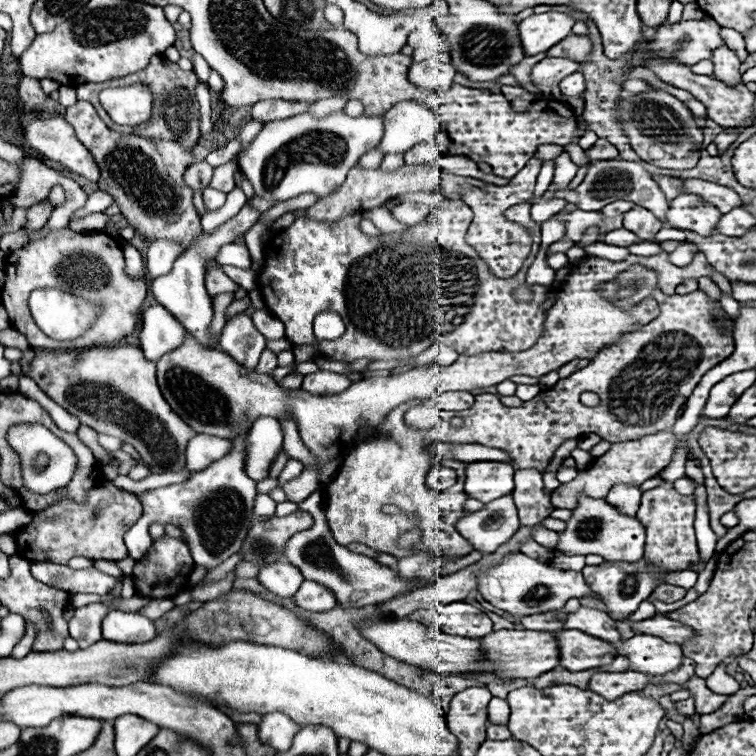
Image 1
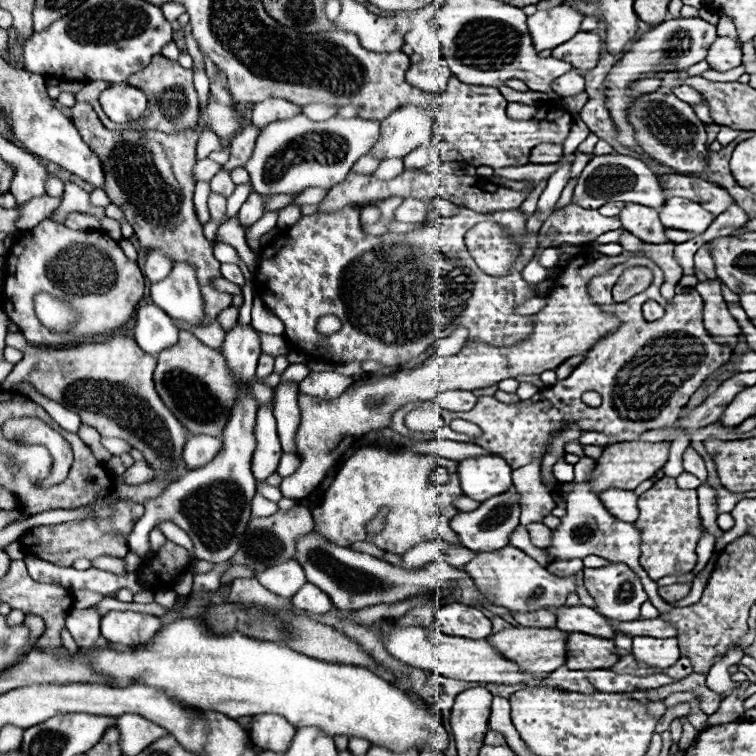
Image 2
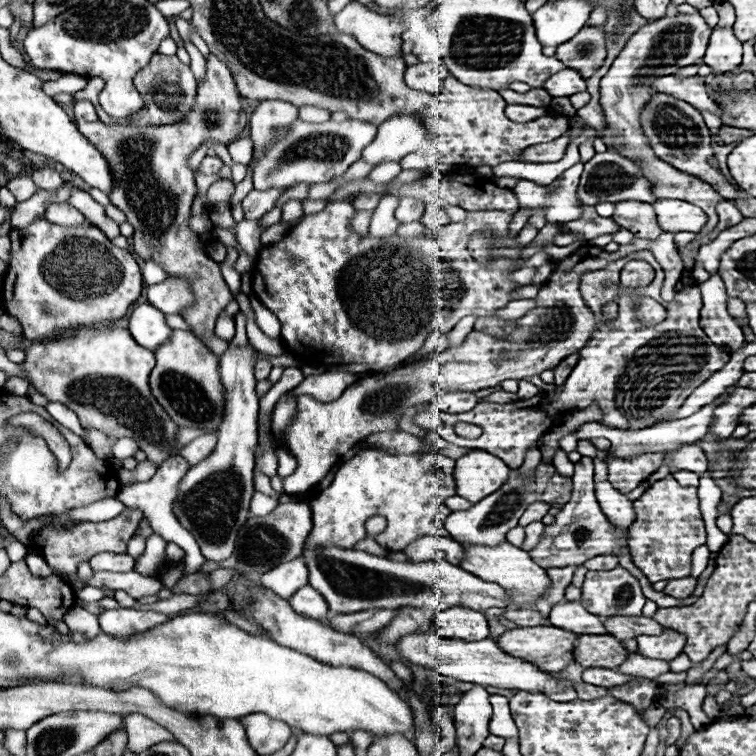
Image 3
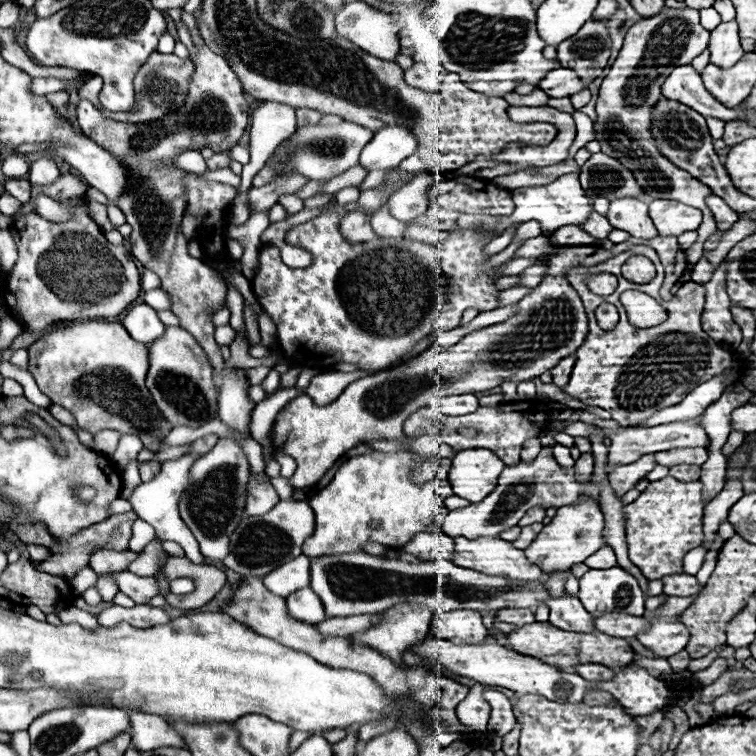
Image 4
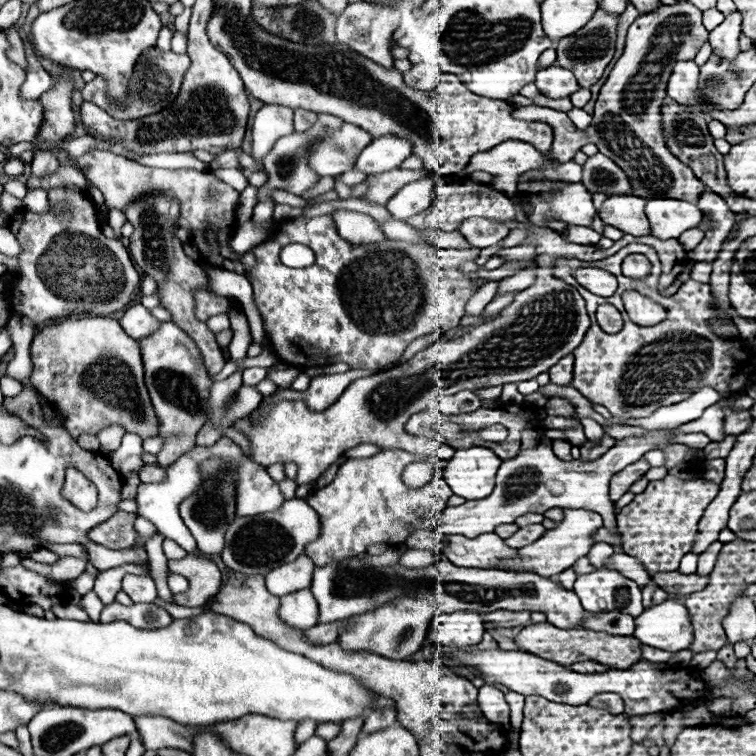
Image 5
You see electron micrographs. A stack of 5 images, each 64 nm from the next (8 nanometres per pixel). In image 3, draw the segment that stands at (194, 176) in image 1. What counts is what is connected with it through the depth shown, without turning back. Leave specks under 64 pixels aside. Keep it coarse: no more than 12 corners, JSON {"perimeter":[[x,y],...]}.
{"perimeter":[[206,156],[198,172],[216,174],[224,162],[216,156]]}

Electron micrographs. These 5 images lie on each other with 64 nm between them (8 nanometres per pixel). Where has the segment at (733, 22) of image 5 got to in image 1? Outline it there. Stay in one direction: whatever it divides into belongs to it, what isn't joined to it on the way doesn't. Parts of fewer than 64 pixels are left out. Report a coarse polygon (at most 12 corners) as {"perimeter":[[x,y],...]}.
{"perimeter":[[728,46],[712,56],[714,76],[728,86],[742,84],[740,60]]}

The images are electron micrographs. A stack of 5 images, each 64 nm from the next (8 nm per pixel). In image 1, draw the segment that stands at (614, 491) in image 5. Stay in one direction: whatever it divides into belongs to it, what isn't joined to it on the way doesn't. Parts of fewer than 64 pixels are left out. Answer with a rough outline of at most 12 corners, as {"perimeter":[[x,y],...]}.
{"perimeter":[[674,432],[618,442],[558,486],[554,508],[606,498],[614,484],[658,476],[678,448]]}

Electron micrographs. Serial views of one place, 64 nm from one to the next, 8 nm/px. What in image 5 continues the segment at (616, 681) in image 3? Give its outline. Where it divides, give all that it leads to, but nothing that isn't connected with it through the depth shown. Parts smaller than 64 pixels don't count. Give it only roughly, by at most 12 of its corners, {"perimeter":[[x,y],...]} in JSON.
{"perimeter":[[576,662],[570,666],[580,674],[600,674],[608,668],[598,662]]}

